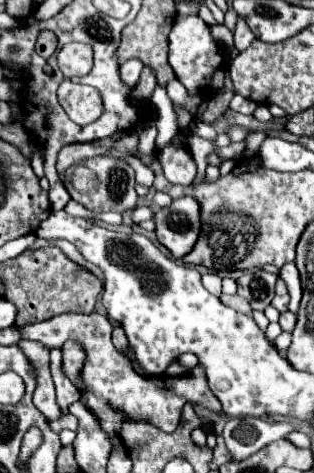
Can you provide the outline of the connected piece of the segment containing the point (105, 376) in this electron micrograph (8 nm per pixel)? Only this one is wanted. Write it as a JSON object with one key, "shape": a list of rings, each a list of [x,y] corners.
{"shape":[[[61,313],[47,321],[29,323],[23,327],[17,327],[21,333],[21,339],[39,341],[49,351],[61,349],[65,341],[75,341],[85,351],[85,363],[81,369],[81,383],[85,383],[83,389],[79,389],[81,403],[97,417],[101,429],[109,435],[111,447],[119,449],[123,447],[121,441],[121,427],[123,423],[151,423],[157,429],[171,433],[181,419],[181,411],[187,403],[193,407],[203,407],[213,413],[221,413],[219,399],[209,391],[205,383],[205,371],[201,367],[193,367],[189,375],[171,377],[167,373],[161,375],[137,375],[133,371],[133,365],[127,357],[123,357],[111,343],[111,323],[101,313]]]}

